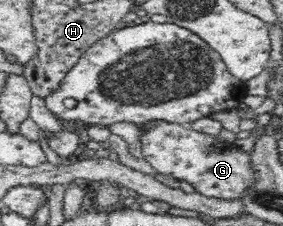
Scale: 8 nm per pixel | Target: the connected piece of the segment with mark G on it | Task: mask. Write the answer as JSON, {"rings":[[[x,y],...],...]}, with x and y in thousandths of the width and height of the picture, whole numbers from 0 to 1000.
{"rings":[[[519,527],[502,549],[502,677],[516,712],[565,765],[601,765],[675,810],[693,845],[735,872],[841,881],[845,850],[880,805],[880,681],[830,659],[827,642],[777,633],[760,606],[675,580],[664,558],[597,540],[583,527]]]}

